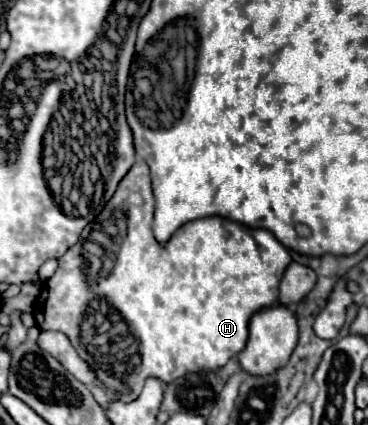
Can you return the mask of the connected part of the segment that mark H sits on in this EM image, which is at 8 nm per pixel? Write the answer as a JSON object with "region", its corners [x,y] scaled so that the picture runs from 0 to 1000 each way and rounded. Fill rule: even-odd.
{"region":[[[370,376],[364,391],[348,400],[348,409],[332,419],[332,428],[321,433],[321,447],[310,452],[310,461],[299,466],[296,475],[285,482],[277,504],[266,513],[296,513],[304,506],[304,494],[332,494],[348,513],[348,546],[342,546],[342,560],[321,588],[321,607],[315,607],[315,621],[310,621],[310,635],[299,638],[293,649],[283,654],[266,649],[255,659],[255,668],[239,659],[239,640],[234,640],[234,607],[228,607],[228,640],[223,640],[223,626],[190,626],[190,593],[179,602],[163,607],[163,626],[158,635],[147,640],[147,649],[120,668],[120,682],[109,687],[103,696],[103,711],[98,711],[98,725],[92,725],[92,748],[103,758],[103,767],[114,776],[158,776],[158,781],[174,781],[196,809],[212,819],[212,828],[239,847],[239,856],[261,871],[266,889],[283,899],[288,908],[288,927],[299,936],[326,936],[337,946],[353,946],[359,936],[370,936],[370,927],[380,927],[386,908],[391,908],[391,889],[408,889],[408,885],[424,885],[435,889],[440,899],[467,899],[467,889],[484,889],[484,885],[500,885],[505,875],[533,875],[533,871],[587,871],[598,861],[609,861],[630,838],[641,838],[663,814],[668,814],[668,800],[674,800],[674,753],[679,744],[707,729],[707,725],[723,725],[723,720],[739,720],[750,706],[755,706],[755,668],[761,668],[761,654],[766,654],[766,640],[777,635],[777,626],[793,616],[788,607],[788,593],[750,565],[750,555],[728,541],[712,541],[712,536],[674,536],[663,527],[647,527],[647,522],[630,522],[620,513],[603,513],[603,508],[565,508],[565,513],[543,513],[543,518],[522,518],[522,522],[505,522],[500,532],[489,532],[467,560],[451,569],[451,574],[435,574],[418,551],[413,551],[413,513],[418,513],[418,456],[413,456],[413,433],[408,433],[408,400],[402,400],[402,386],[391,376]],[[261,753],[288,753],[288,767],[261,767]],[[370,800],[375,800],[375,833],[380,833],[380,861],[370,861]]]}

